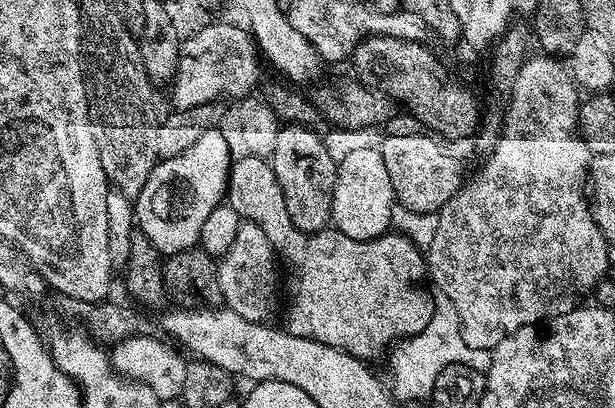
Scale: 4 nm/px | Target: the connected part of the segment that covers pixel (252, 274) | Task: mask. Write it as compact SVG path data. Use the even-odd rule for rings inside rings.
M243 221L228 250L219 257L216 270L217 291L225 307L247 321L265 323L272 317L278 292L278 258L262 228L252 221Z

